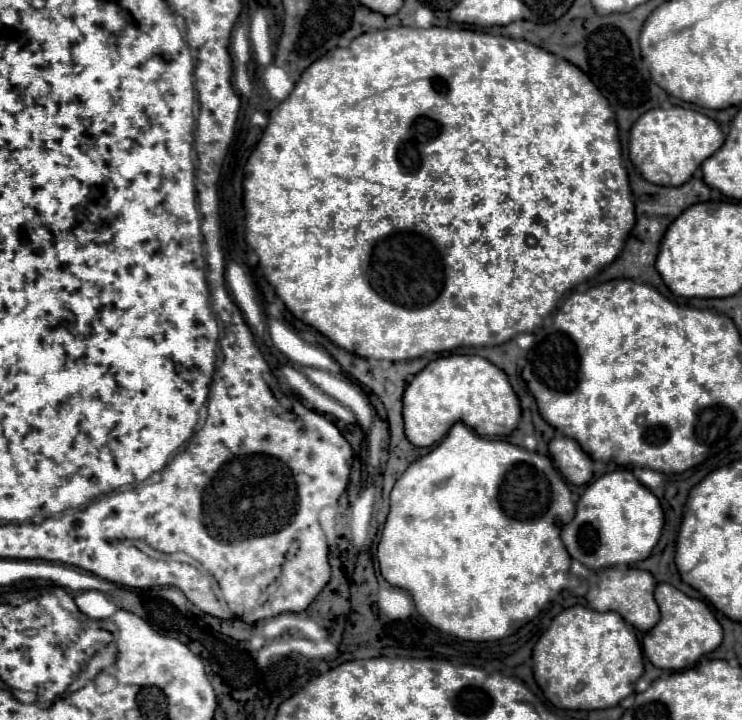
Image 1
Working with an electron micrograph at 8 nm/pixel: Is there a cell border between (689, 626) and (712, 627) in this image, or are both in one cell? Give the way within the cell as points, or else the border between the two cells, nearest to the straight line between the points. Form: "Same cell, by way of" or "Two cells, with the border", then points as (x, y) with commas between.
Same cell, by way of (709, 633)

